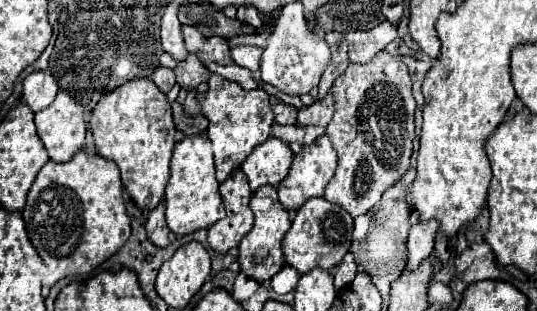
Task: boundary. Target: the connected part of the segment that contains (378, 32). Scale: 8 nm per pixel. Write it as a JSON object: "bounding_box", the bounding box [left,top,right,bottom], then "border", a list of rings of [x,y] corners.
{"bounding_box":[346,21,396,63],"border":[[[382,21],[370,31],[350,31],[346,33],[346,41],[350,45],[348,55],[350,61],[356,63],[368,63],[378,51],[386,49],[390,41],[396,37],[396,27],[388,21]]]}

